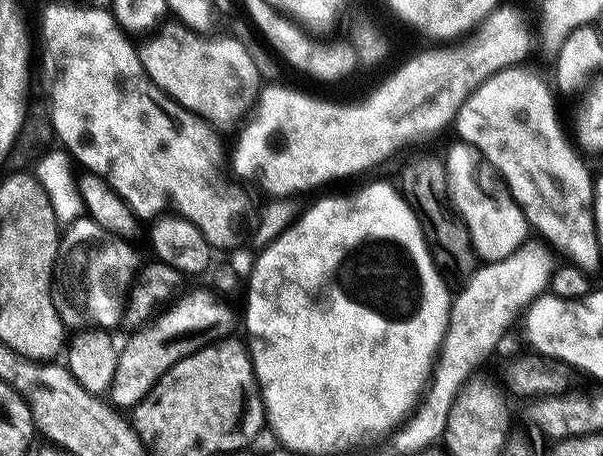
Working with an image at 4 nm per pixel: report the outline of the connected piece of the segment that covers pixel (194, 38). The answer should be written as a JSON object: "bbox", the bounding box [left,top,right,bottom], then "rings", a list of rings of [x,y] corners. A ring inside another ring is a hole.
{"bbox":[138,22,262,130],"rings":[[[168,22],[151,35],[146,44],[139,45],[138,51],[146,74],[171,100],[178,102],[195,116],[202,117],[206,123],[217,130],[225,130],[224,128],[236,130],[247,121],[252,109],[256,107],[262,81],[258,74],[258,66],[254,66],[254,58],[246,54],[246,46],[232,39],[231,35],[220,35],[204,35],[192,31],[182,23]]]}

